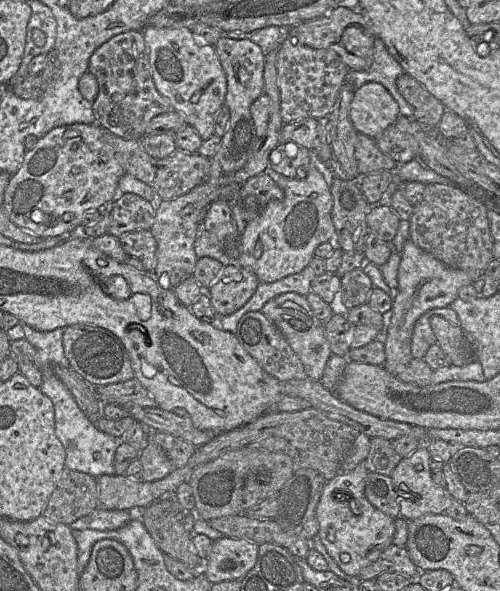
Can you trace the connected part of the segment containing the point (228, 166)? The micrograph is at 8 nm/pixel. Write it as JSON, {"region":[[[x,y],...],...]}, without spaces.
{"region":[[[221,36],[214,46],[226,74],[225,104],[230,110],[228,128],[222,137],[219,150],[210,157],[208,177],[204,180],[208,184],[218,185],[218,179],[222,175],[235,172],[245,165],[259,139],[250,113],[250,106],[264,93],[265,55],[260,46],[248,39],[237,40]]]}

